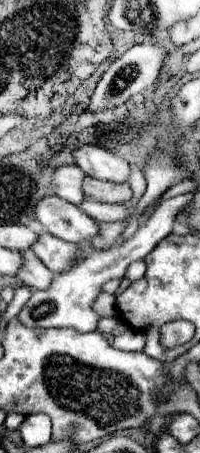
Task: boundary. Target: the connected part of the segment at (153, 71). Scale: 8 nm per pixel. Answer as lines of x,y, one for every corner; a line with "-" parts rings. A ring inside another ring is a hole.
136,44
132,46
130,50
126,50
120,58
116,58
110,68
102,74
100,82
96,84
96,90
90,98
90,106
88,106
88,112
102,112
102,110
108,110
108,108
114,108
118,104
124,104
128,102
130,98
134,98
136,94
144,92
150,84
154,84
154,80
158,78
160,74
160,68
162,68
162,62
164,62
164,50
160,46
154,46
154,44

